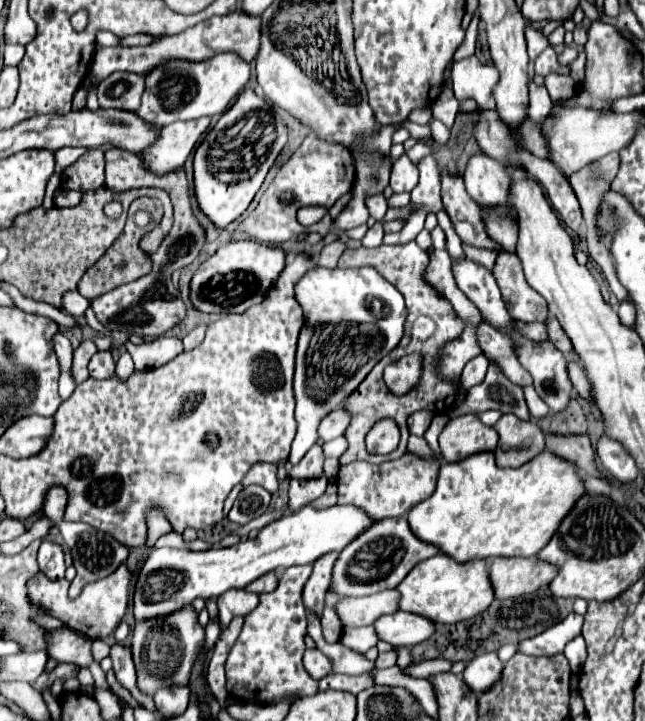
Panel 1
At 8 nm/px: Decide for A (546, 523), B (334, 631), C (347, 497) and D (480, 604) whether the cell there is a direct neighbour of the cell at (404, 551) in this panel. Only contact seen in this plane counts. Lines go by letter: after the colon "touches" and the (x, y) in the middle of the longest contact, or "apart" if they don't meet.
A: touches (419, 537)
B: touches (336, 591)
C: touches (389, 517)
D: touches (415, 566)

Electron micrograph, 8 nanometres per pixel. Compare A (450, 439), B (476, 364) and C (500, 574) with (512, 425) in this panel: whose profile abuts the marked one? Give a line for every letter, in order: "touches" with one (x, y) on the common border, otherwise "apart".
A: touches (498, 435)
B: apart
C: apart

